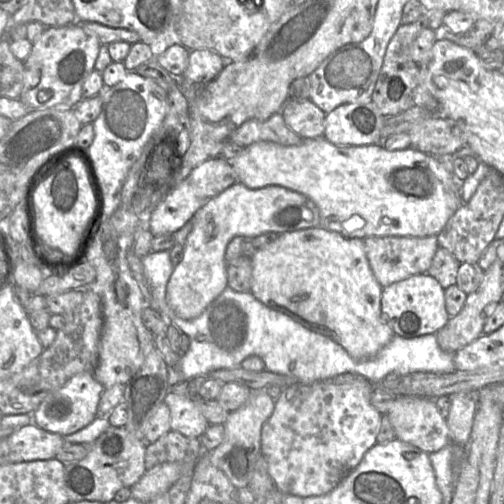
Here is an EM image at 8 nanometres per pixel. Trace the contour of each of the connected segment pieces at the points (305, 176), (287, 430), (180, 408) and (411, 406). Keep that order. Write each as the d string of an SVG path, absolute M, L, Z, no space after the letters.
M323 137L303 139L301 144L295 146L262 141L242 148L228 160L237 182L250 189L281 186L307 196L319 209L319 227L347 238L438 235L463 203L463 180L449 172L437 157L422 153L413 147L389 151L381 142L363 146L338 146Z
M365 377L343 384L318 381L294 383L284 388L261 432L261 451L275 488L284 495L300 497L320 496L336 488L359 465L366 452L378 443L383 415L371 404L373 390L374 384Z
M169 392L163 401L170 409L171 430L200 437L210 425L191 397Z
M399 395L386 415L394 428L396 439L413 445L427 454L437 452L451 443L447 421L441 415L434 398Z

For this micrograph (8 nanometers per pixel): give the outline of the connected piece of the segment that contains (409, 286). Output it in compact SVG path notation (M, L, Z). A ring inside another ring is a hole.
M416 274L384 287L381 296L381 313L395 335L413 338L436 334L449 320L445 307L444 290L432 276Z

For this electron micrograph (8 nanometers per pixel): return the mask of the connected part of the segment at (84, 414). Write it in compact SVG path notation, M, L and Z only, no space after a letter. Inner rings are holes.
M93 372L78 373L68 379L64 385L50 392L42 400L36 410L32 413L33 423L46 431L57 433L62 436L72 434L89 425L98 416L98 404L104 390L105 387L96 380Z

